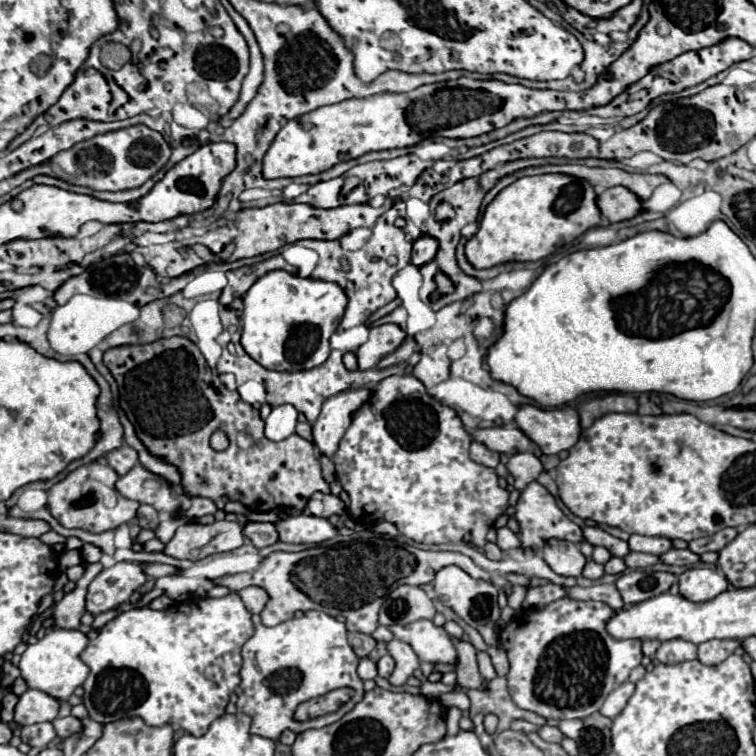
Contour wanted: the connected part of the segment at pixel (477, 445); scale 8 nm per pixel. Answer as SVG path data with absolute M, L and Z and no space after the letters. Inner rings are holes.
M473 440L471 442L471 458L477 462L477 464L483 464L483 466L489 466L489 468L495 468L499 464L499 454L485 448L485 444Z

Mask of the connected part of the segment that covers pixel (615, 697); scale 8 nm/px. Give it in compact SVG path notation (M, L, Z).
M625 682L625 684L621 684L617 690L613 690L613 692L607 696L605 704L601 706L601 714L607 716L607 718L615 718L615 716L619 716L633 692L635 692L635 684L633 684L633 682Z

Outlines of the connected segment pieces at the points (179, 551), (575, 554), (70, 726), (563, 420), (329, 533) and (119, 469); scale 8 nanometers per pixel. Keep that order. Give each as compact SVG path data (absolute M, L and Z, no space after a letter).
M219 520L209 526L183 524L173 540L165 546L165 554L187 560L201 560L217 552L231 552L245 544L243 526L233 520Z
M549 540L543 548L543 558L553 572L573 578L581 576L587 562L579 546L567 540Z
M67 716L67 718L55 718L53 720L53 726L55 726L55 732L59 738L67 740L69 736L73 734L79 734L83 730L83 722L75 716Z
M531 404L521 406L515 424L545 452L559 454L561 450L569 450L581 434L579 414L571 406L541 410Z
M285 516L275 522L281 542L291 544L319 544L337 536L337 528L319 516Z
M123 444L121 448L109 452L105 458L107 458L109 466L111 466L117 474L121 474L121 476L123 476L125 472L129 472L129 470L139 462L137 452L135 452L133 448L129 448L127 444Z

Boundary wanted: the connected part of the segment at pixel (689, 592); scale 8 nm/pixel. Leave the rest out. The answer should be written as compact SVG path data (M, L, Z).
M689 568L679 576L679 592L691 602L707 602L729 586L727 578L713 568Z

